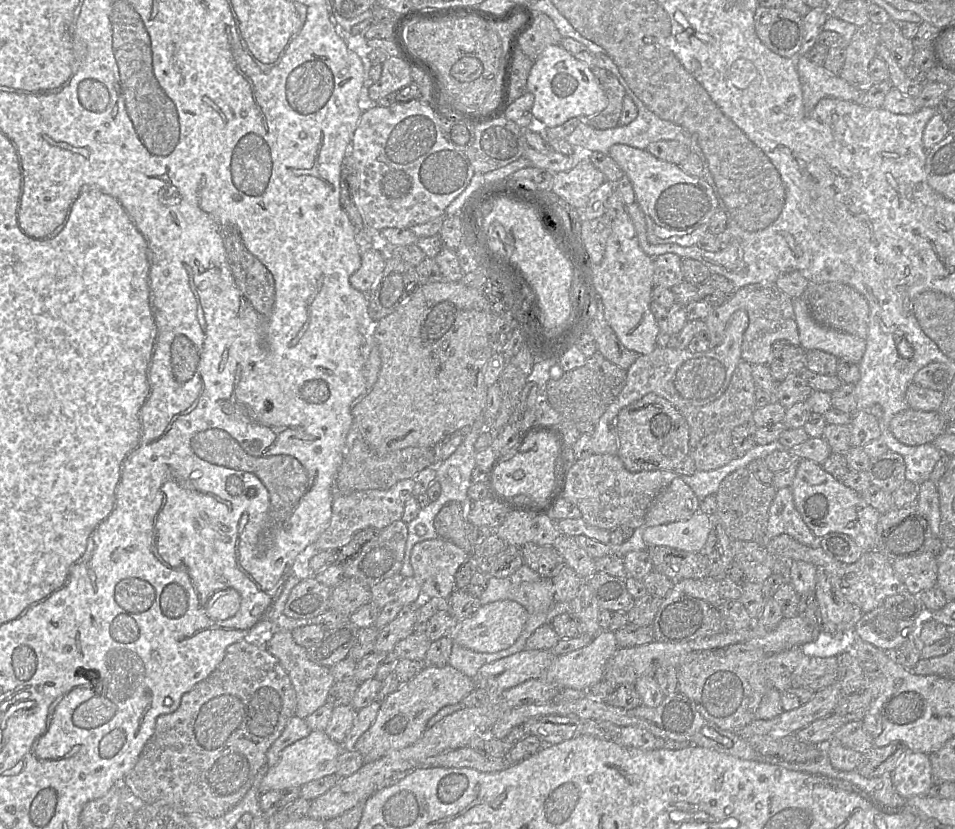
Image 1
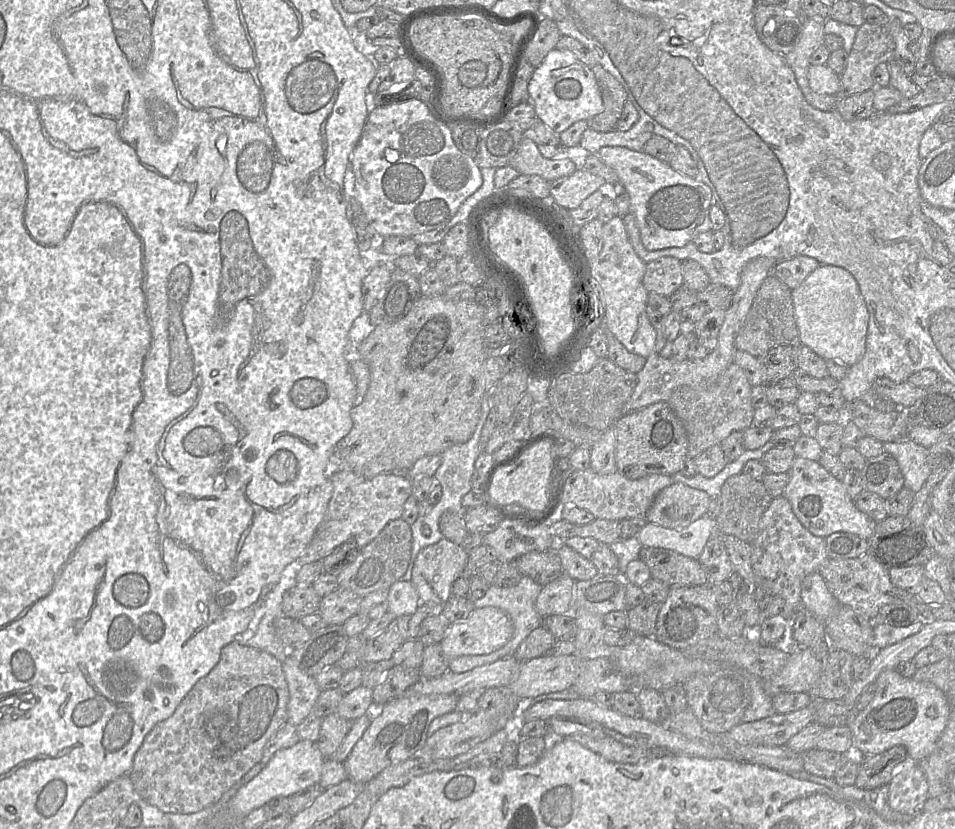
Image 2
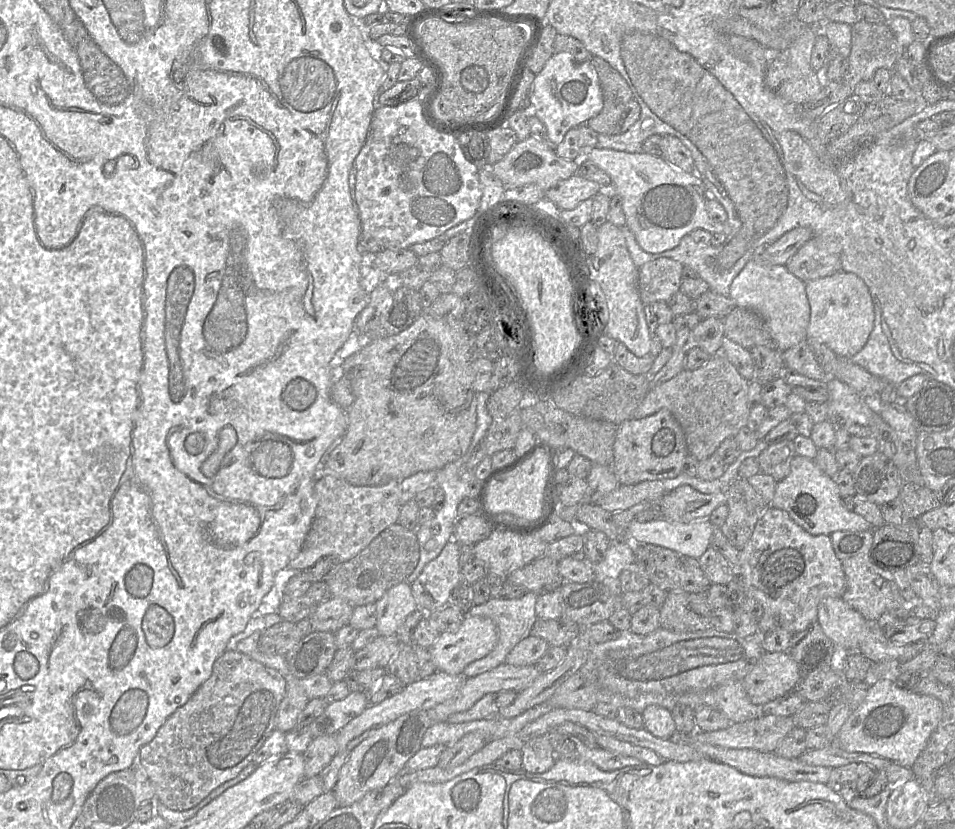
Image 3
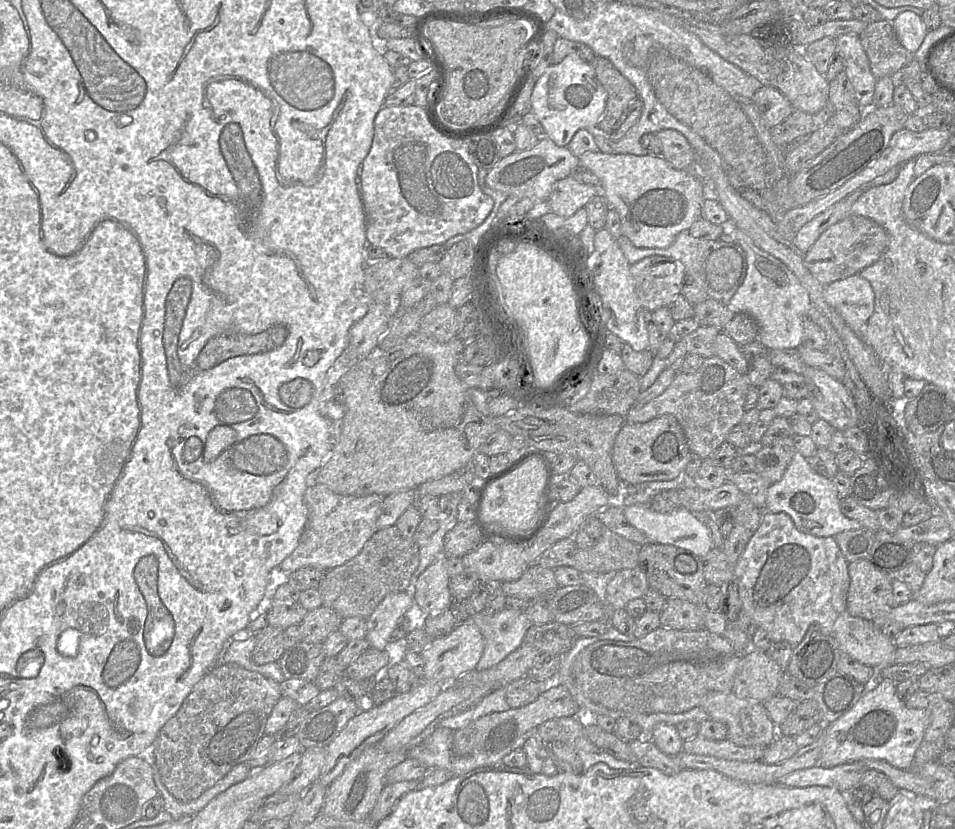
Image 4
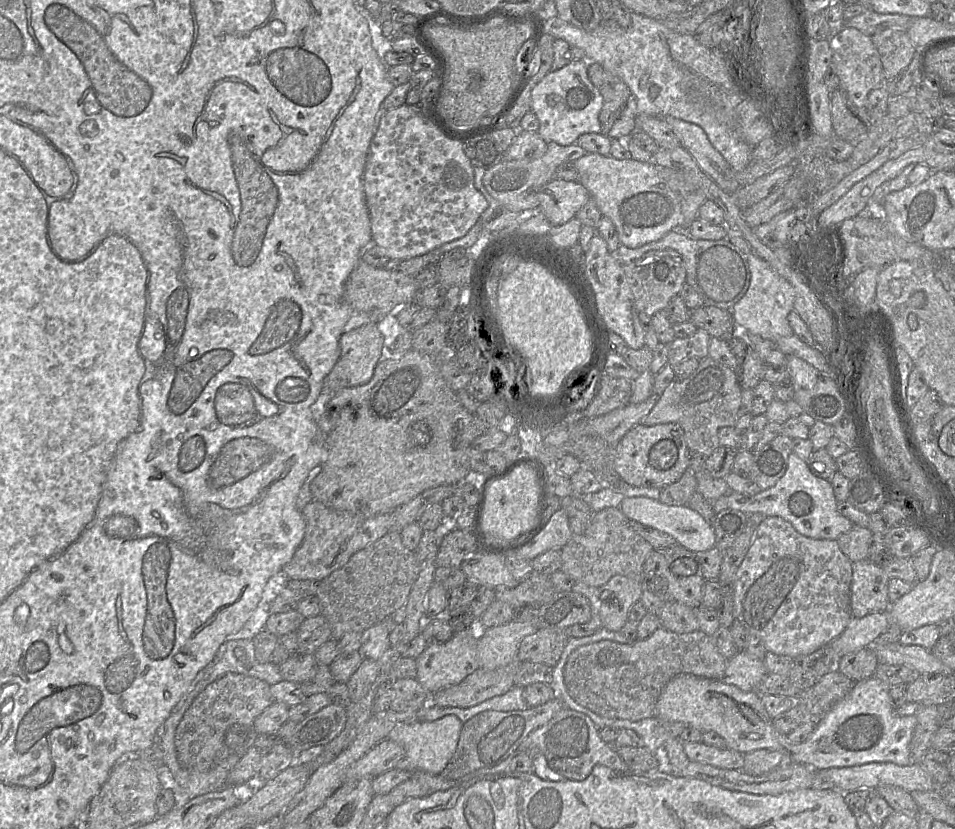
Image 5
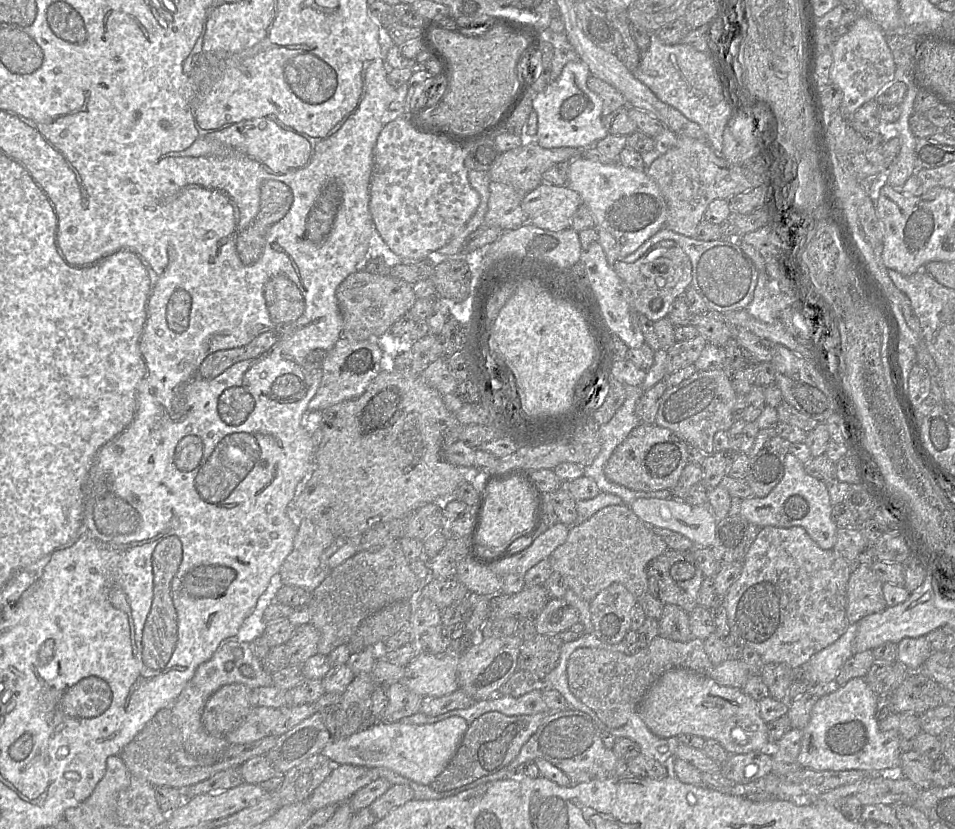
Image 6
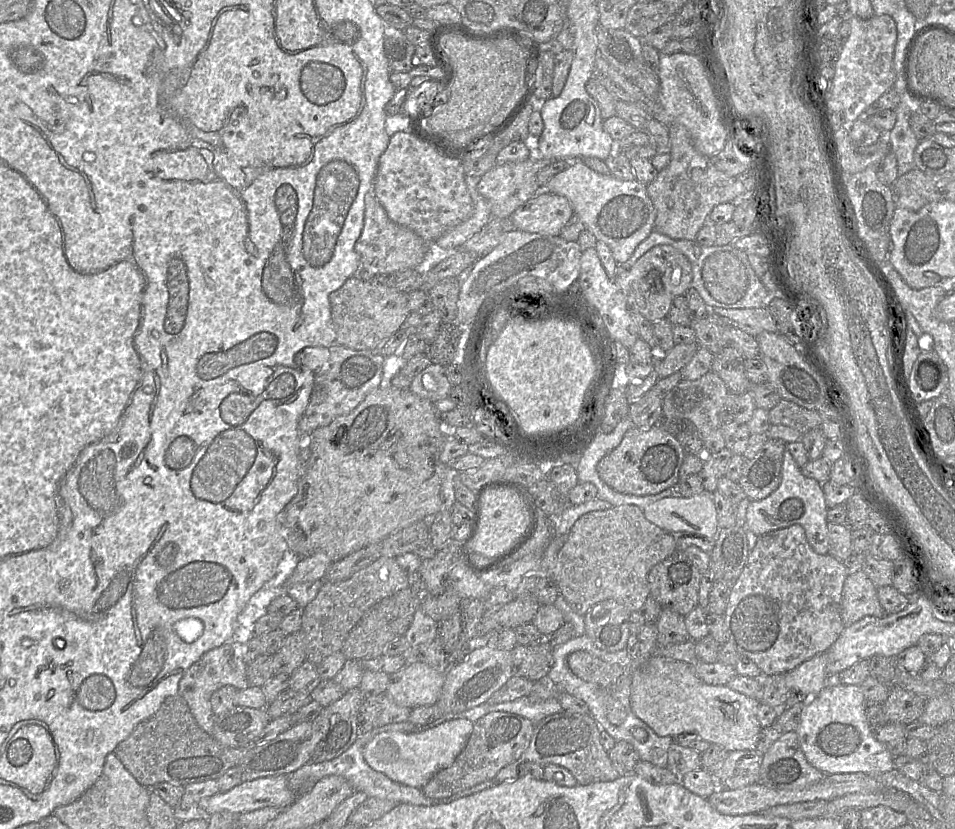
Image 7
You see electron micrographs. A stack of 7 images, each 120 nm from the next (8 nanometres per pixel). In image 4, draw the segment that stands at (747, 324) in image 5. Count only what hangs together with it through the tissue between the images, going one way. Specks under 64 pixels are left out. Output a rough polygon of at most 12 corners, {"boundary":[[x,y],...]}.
{"boundary":[[731,220],[746,255],[727,308],[751,316],[767,349],[798,349],[812,305],[777,258]]}

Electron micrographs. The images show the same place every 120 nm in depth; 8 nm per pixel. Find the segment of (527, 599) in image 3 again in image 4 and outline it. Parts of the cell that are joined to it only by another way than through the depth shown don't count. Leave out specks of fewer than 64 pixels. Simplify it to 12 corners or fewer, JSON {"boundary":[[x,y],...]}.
{"boundary":[[476,612],[484,638],[475,670],[491,668],[518,649],[532,625],[526,612]]}

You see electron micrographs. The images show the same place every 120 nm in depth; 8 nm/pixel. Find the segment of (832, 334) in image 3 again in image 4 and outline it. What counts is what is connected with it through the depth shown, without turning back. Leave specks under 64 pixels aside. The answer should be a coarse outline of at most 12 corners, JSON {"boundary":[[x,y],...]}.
{"boundary":[[858,273],[824,285],[824,299],[856,333],[874,312]]}

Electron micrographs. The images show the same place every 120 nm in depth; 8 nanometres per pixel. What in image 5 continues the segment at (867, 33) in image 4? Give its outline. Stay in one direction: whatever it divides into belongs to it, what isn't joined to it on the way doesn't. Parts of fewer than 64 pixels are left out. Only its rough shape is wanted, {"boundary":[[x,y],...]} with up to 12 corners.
{"boundary":[[907,31],[870,37],[885,81],[907,69],[917,53]]}

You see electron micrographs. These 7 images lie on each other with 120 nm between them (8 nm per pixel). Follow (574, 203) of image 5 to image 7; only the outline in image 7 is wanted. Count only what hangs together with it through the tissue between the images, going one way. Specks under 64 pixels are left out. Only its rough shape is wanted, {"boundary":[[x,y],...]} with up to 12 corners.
{"boundary":[[537,194],[513,212],[513,228],[560,236],[574,214],[566,197]]}

